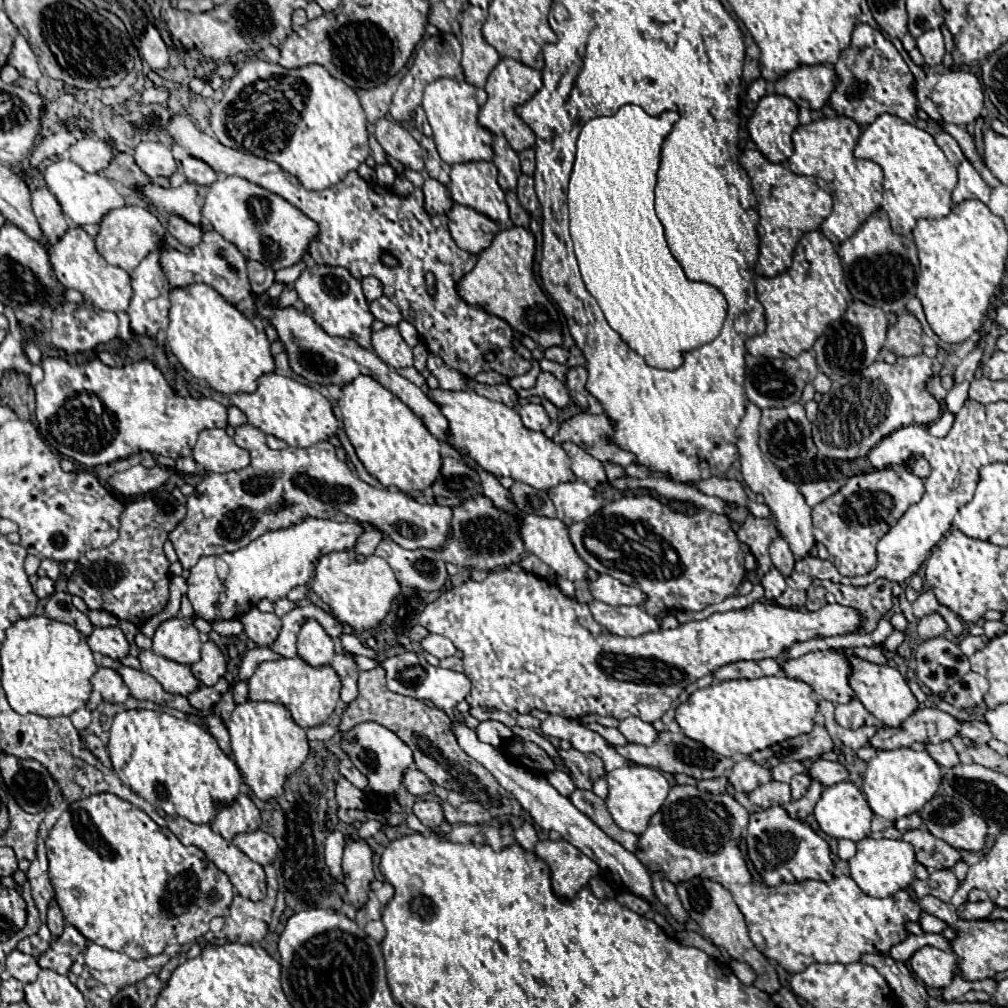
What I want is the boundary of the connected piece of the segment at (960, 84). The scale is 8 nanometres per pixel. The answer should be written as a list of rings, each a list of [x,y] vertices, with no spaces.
[[[956,69],[940,75],[932,91],[932,101],[946,123],[968,125],[982,113],[984,91],[974,73]]]

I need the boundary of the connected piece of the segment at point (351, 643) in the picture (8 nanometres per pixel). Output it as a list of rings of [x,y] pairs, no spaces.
[[[348,633],[348,635],[342,635],[340,639],[342,639],[342,647],[344,647],[344,651],[348,651],[348,653],[354,653],[354,655],[366,655],[366,657],[376,657],[376,653],[374,653],[374,651],[372,651],[370,647],[362,645],[362,643],[358,641],[358,637],[356,637],[356,635]]]

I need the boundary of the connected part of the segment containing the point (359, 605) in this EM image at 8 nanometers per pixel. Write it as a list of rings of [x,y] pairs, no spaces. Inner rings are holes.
[[[352,549],[320,557],[316,575],[312,579],[312,589],[324,603],[328,603],[332,615],[340,623],[348,623],[354,631],[368,631],[378,627],[388,615],[396,595],[400,595],[400,583],[382,557],[370,555],[364,563],[358,563]]]

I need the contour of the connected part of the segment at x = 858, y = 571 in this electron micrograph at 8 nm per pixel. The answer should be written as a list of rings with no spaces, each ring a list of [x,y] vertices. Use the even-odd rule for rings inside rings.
[[[888,467],[882,471],[854,475],[840,487],[840,491],[836,491],[836,495],[830,495],[824,503],[818,503],[812,509],[816,541],[828,549],[830,561],[840,575],[866,575],[876,569],[876,543],[884,537],[884,527],[890,529],[910,505],[922,499],[922,495],[924,481],[906,467]]]

